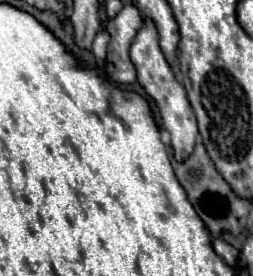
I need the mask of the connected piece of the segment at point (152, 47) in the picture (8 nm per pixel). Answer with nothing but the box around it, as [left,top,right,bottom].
[131,17,199,161]

